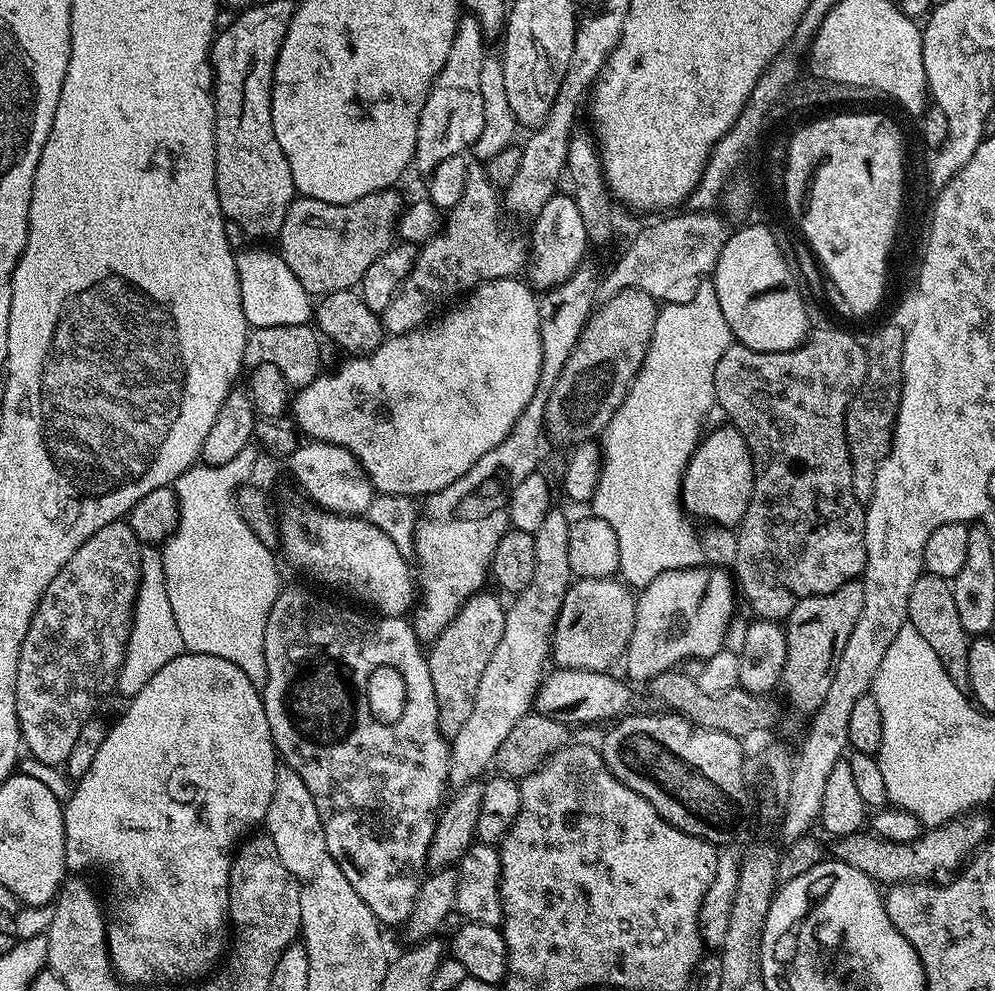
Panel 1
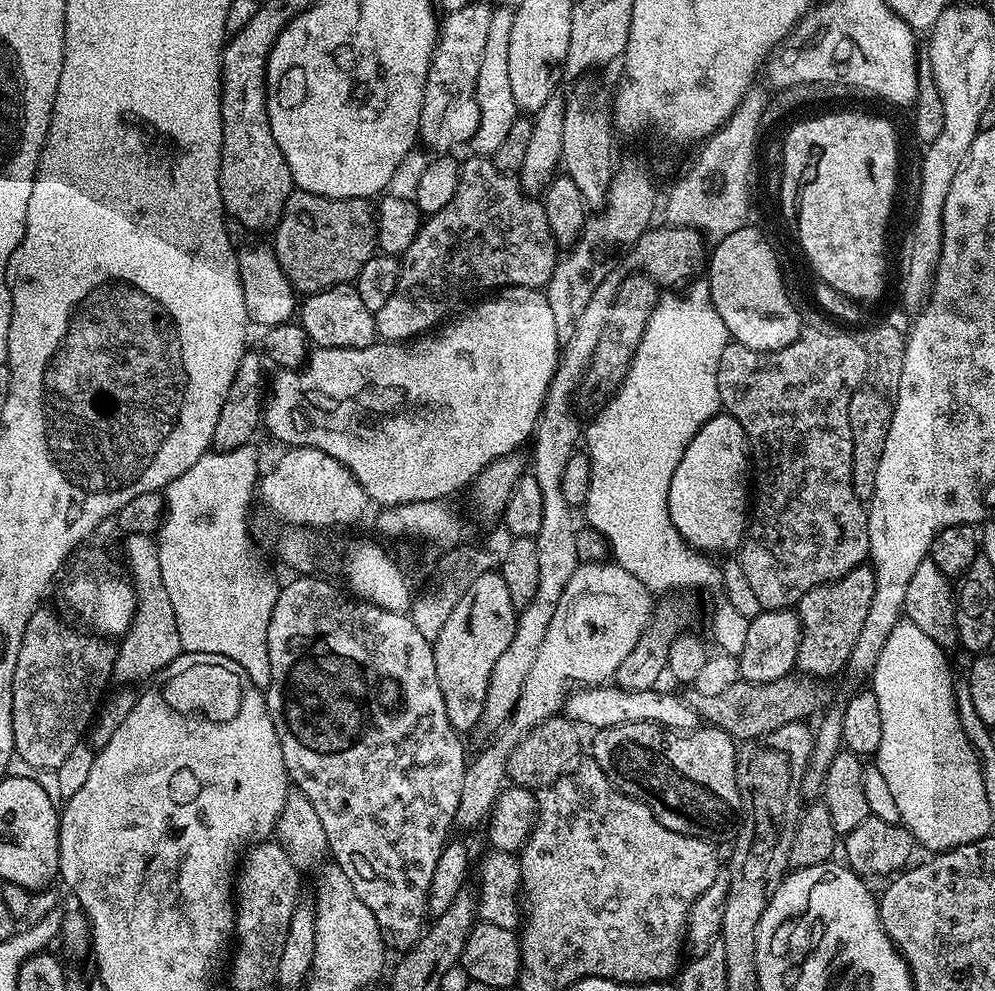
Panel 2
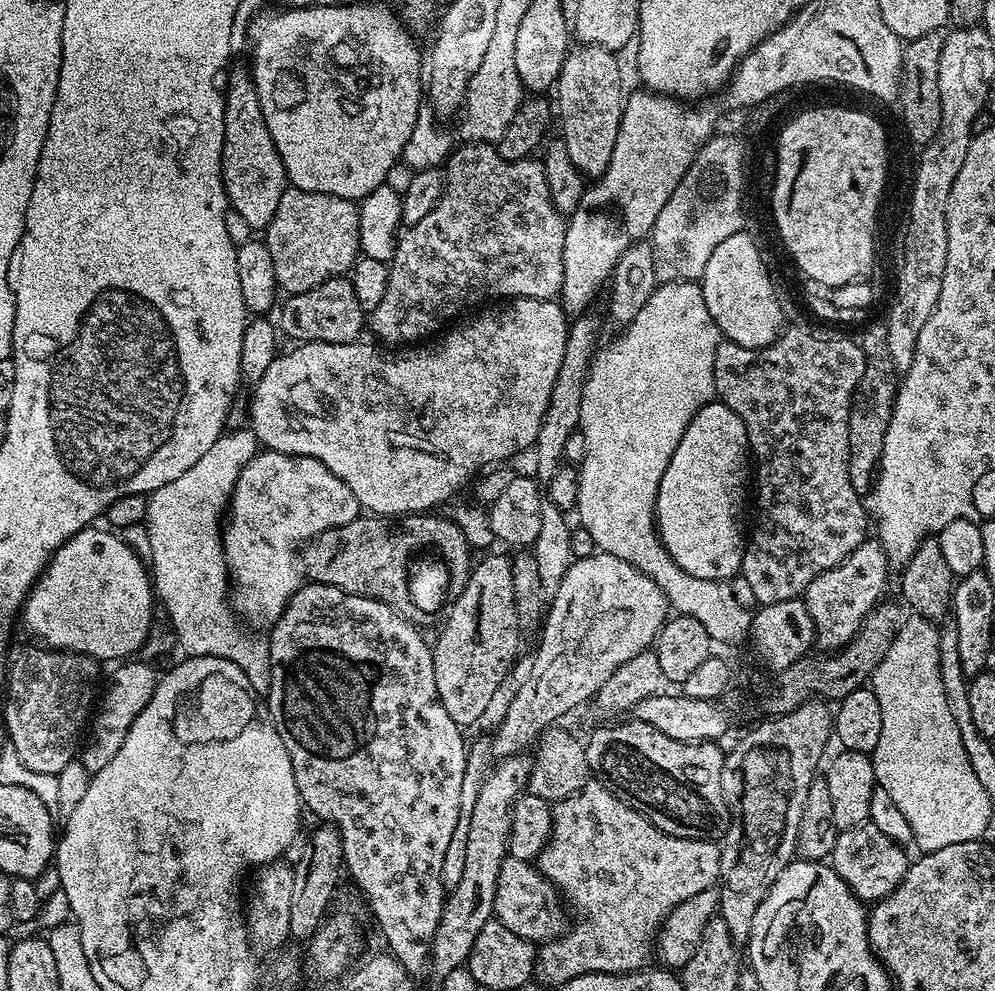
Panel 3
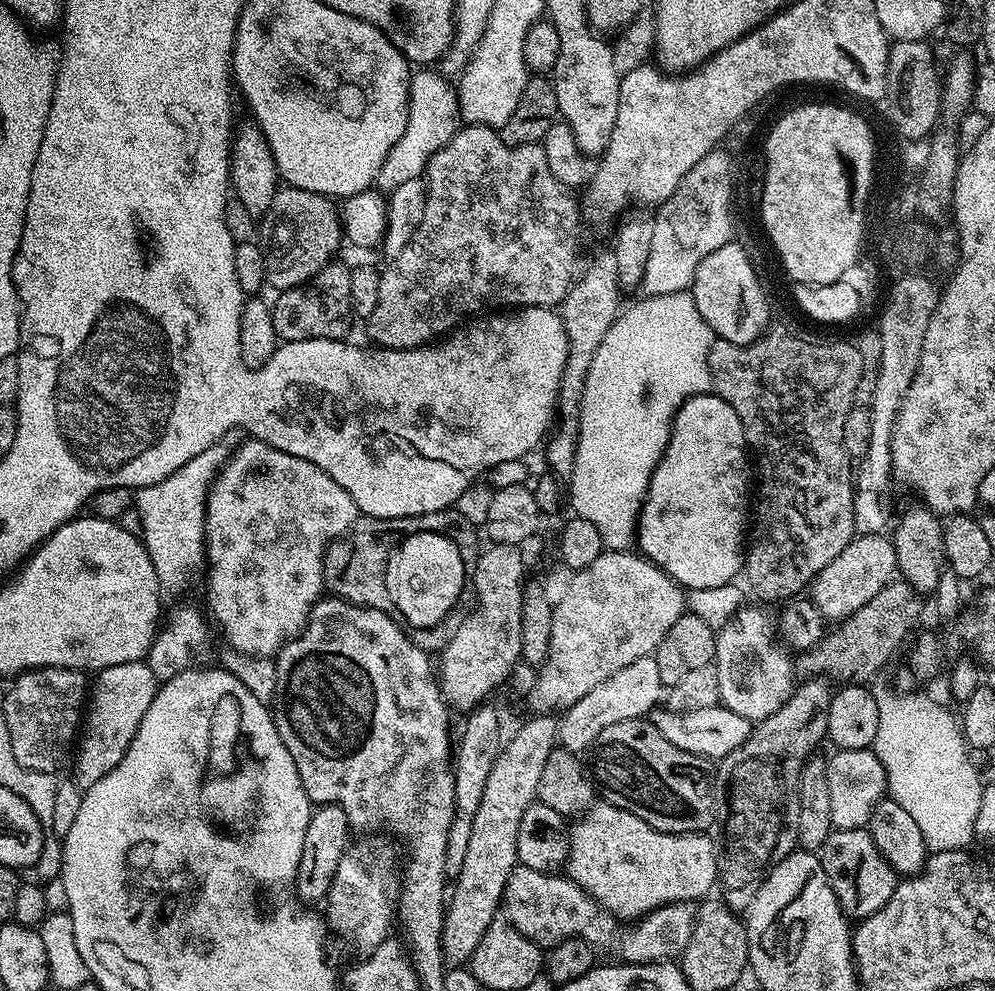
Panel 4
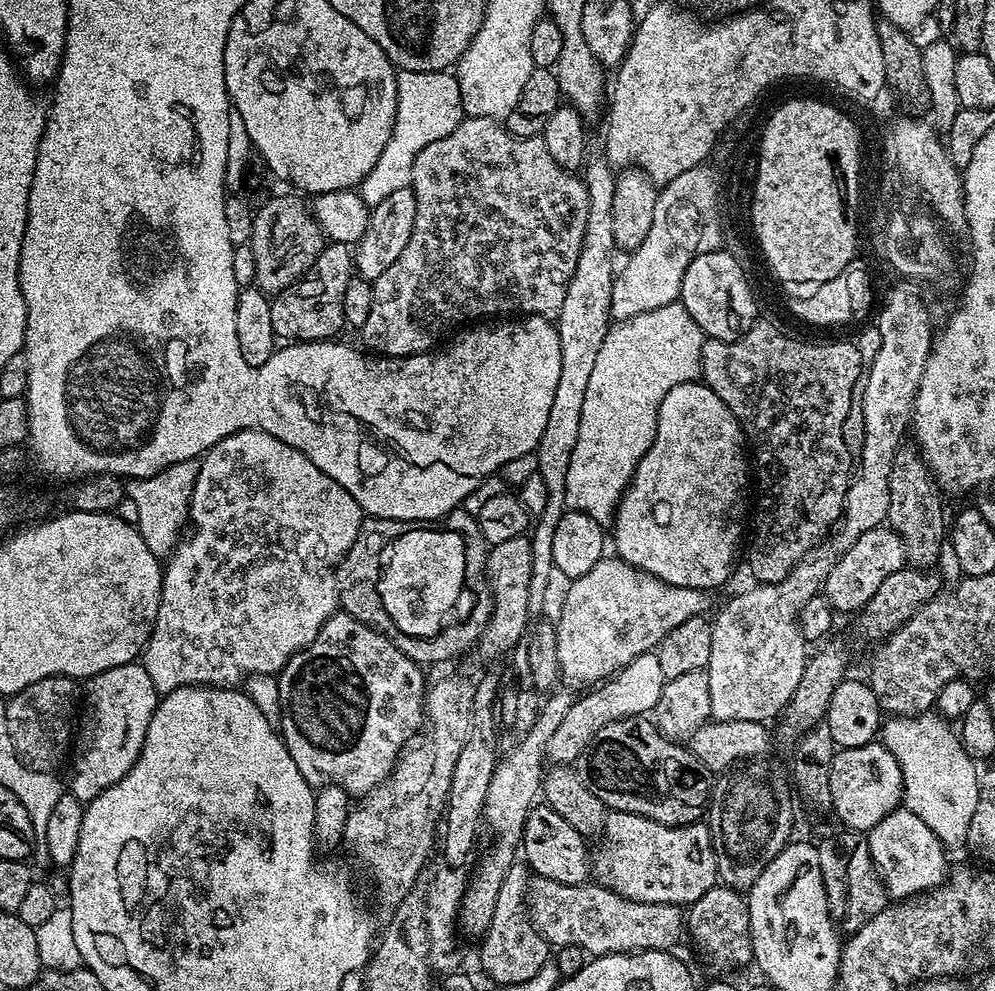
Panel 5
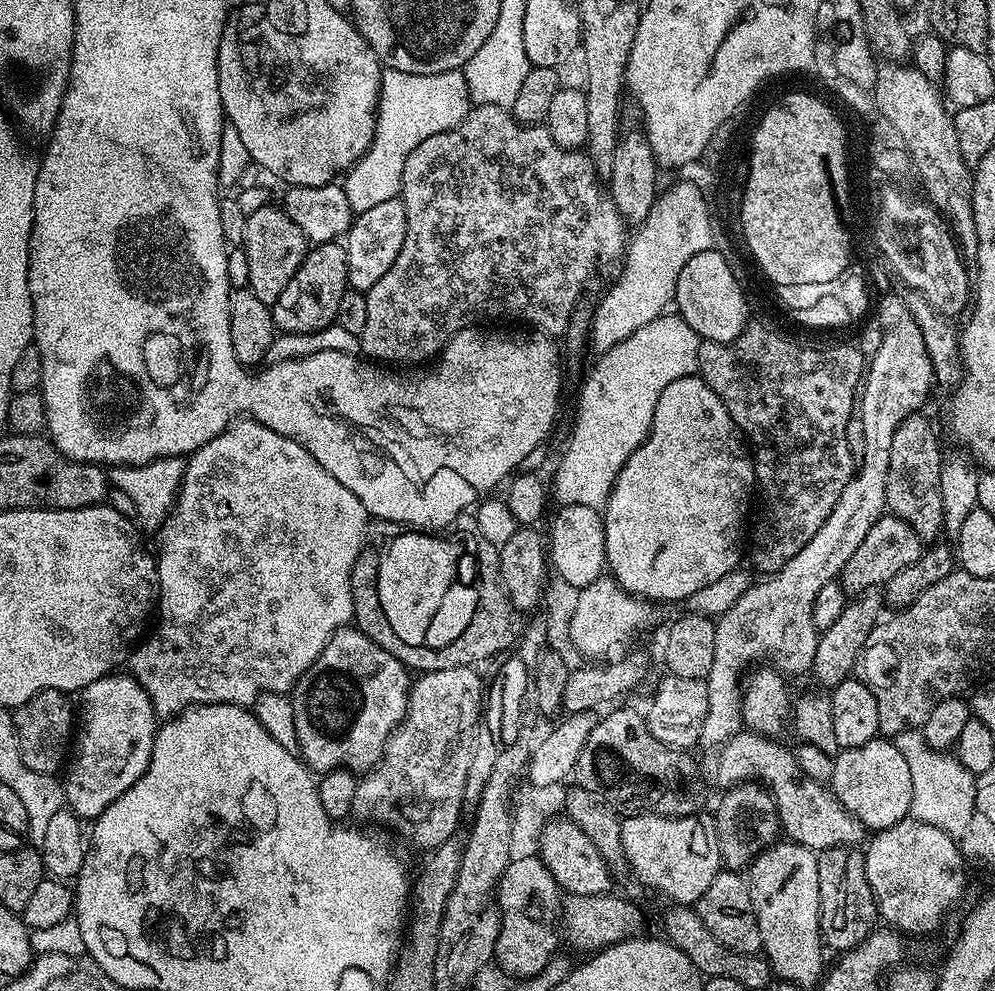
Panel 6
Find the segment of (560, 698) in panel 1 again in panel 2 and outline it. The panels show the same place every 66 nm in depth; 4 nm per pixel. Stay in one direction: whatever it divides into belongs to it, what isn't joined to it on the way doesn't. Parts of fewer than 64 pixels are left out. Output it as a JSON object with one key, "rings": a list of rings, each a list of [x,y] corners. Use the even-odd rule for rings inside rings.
{"rings":[[[580,686],[571,691],[564,700],[563,715],[577,725],[589,724],[592,730],[613,728],[630,722],[650,722],[671,728],[673,732],[690,732],[697,727],[696,711],[688,705],[687,699],[672,692],[660,692],[656,688],[628,691],[615,686]]]}

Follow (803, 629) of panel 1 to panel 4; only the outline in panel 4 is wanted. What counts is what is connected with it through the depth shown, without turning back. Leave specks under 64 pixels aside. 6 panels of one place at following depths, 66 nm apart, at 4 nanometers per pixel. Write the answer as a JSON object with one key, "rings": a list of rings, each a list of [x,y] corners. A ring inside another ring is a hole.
{"rings":[[[879,532],[857,535],[846,550],[842,550],[842,554],[838,554],[838,558],[834,558],[834,562],[830,562],[830,566],[826,566],[826,570],[819,572],[812,581],[810,599],[825,621],[839,622],[850,618],[854,610],[862,610],[862,606],[866,606],[882,586],[889,584],[897,572],[896,545],[887,535]]]}

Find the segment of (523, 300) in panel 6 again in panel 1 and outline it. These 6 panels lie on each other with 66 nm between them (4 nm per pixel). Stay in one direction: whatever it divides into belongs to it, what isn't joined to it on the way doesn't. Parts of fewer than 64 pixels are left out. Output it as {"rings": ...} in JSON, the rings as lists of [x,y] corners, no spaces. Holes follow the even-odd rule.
{"rings":[[[480,166],[469,167],[462,198],[458,198],[453,208],[447,209],[442,227],[436,235],[419,245],[410,274],[396,291],[394,302],[390,302],[390,306],[383,312],[385,333],[401,336],[420,328],[429,323],[449,302],[463,297],[488,280],[519,277],[528,266],[530,240],[525,233],[523,236],[518,229],[511,228],[504,221],[504,216],[506,209],[501,193],[492,184],[485,169]]]}

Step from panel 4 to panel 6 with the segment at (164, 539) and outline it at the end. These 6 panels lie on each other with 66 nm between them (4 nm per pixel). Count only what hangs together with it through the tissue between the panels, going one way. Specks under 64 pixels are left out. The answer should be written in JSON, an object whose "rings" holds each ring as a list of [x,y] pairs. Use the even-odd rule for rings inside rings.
{"rings":[[[167,456],[145,464],[118,464],[109,467],[107,474],[112,487],[111,508],[118,510],[118,514],[123,516],[135,517],[145,533],[155,533],[164,524],[164,519],[175,505],[176,495],[180,493],[180,483],[184,481],[185,463],[183,456]]]}

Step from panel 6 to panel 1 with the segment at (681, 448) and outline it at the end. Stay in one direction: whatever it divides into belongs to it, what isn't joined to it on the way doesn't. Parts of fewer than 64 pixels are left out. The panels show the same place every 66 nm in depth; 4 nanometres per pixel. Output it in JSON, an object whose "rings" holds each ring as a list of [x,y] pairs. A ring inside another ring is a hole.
{"rings":[[[723,427],[714,429],[709,436],[707,433],[692,451],[692,457],[684,471],[680,498],[689,517],[697,521],[706,520],[704,522],[713,525],[736,526],[750,506],[754,470],[746,438],[742,438],[736,428]]]}

